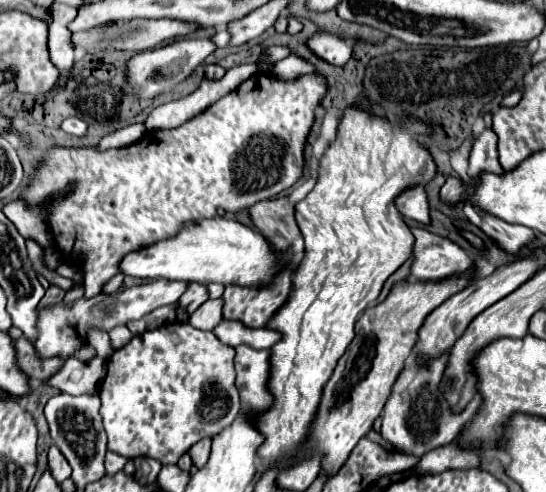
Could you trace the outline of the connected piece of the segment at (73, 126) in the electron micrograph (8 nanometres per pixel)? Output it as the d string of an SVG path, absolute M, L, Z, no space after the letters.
M68 118L62 122L62 130L72 134L72 136L84 136L86 130L88 130L88 124L80 118Z

